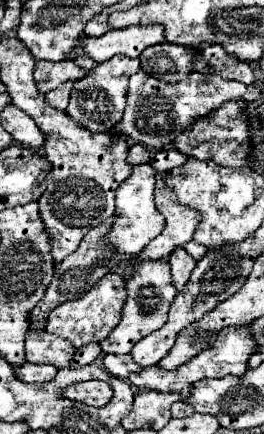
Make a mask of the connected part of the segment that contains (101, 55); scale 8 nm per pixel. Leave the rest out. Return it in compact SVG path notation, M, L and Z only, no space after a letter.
M161 24L127 26L119 30L109 30L103 36L85 36L77 40L73 52L65 60L75 60L83 54L93 58L95 62L105 62L117 54L139 58L145 48L161 42L165 42Z

